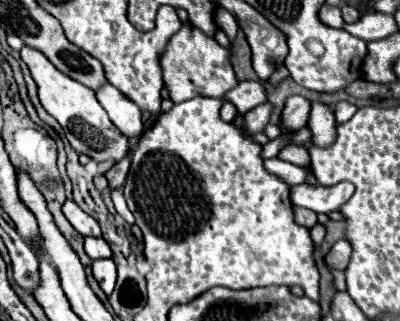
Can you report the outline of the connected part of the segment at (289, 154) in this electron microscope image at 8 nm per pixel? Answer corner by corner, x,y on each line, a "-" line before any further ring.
289,145
282,149
277,157
301,167
310,165
310,156
304,146

